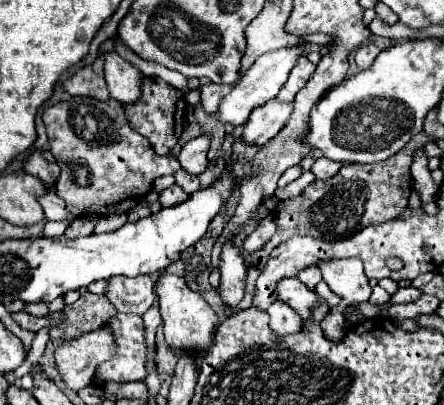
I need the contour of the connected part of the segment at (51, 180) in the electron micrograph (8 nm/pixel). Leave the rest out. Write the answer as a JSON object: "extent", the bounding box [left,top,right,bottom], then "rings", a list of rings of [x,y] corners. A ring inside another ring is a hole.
{"extent":[24,151,60,187],"rings":[[[34,151],[24,165],[24,171],[38,177],[46,187],[54,187],[60,177],[60,167],[50,151]]]}

